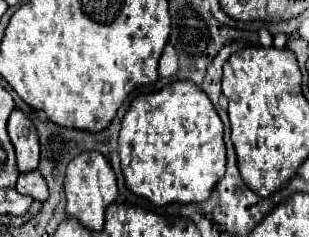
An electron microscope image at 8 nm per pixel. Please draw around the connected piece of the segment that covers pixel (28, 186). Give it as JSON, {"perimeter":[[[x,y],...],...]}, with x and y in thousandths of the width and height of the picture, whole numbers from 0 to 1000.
{"perimeter":[[[123,713],[110,730],[65,730],[52,806],[71,823],[97,823],[117,848],[149,848],[149,831],[155,831],[155,781]]]}

